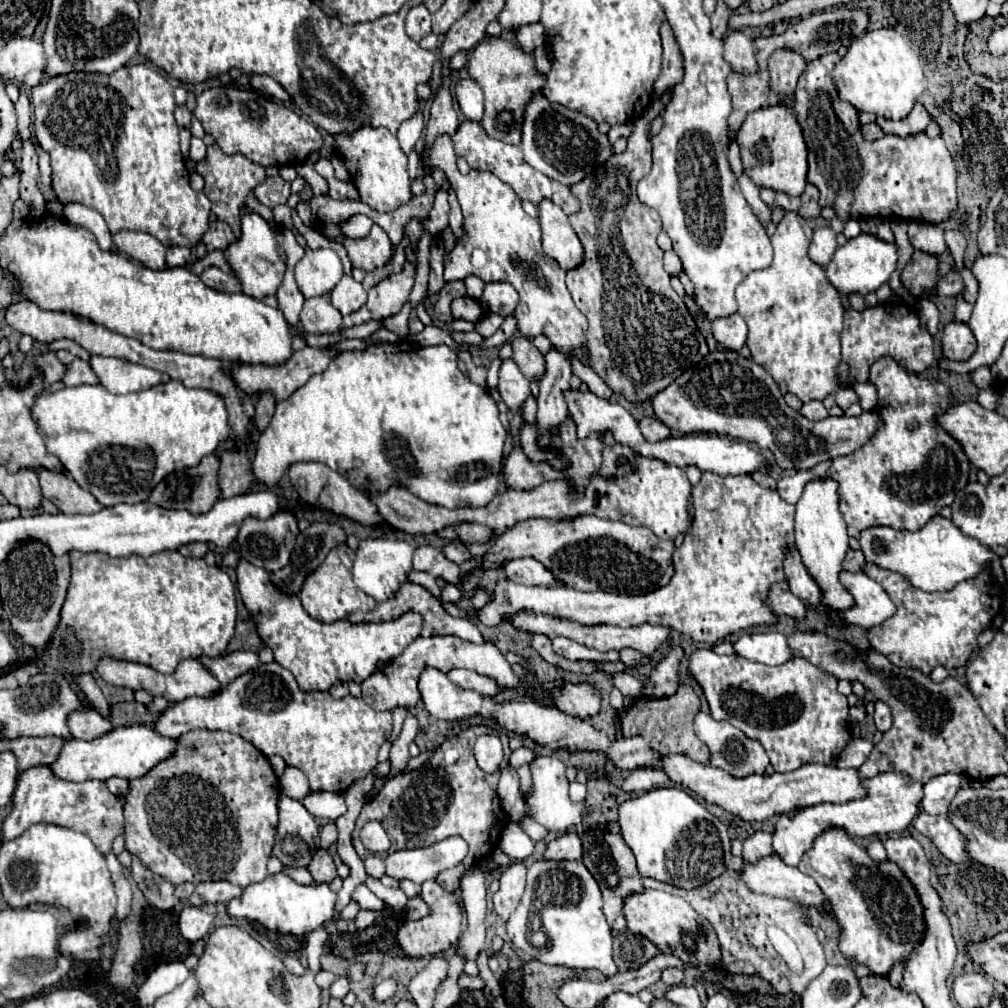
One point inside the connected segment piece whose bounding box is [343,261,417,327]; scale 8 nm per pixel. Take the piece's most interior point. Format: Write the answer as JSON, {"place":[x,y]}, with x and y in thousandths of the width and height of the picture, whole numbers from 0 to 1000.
{"place":[382,297]}

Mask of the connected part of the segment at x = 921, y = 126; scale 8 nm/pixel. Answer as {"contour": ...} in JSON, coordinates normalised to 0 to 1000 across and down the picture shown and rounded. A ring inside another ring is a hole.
{"contour":[[[910,102],[906,106],[906,110],[894,118],[894,120],[880,120],[880,118],[874,118],[870,116],[870,124],[878,130],[878,132],[886,132],[886,134],[892,134],[892,136],[902,136],[902,134],[908,134],[908,132],[914,132],[918,130],[918,126],[924,122],[924,116],[920,112],[920,108]],[[878,122],[882,124],[882,128],[878,128]]]}

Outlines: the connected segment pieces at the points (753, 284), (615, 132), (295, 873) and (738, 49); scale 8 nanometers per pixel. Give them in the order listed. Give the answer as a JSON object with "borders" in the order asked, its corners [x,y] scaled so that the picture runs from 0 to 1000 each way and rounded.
{"borders":[[[[781,209],[765,237],[769,249],[767,261],[761,267],[743,271],[731,285],[733,313],[743,322],[741,344],[745,346],[745,356],[751,358],[761,370],[765,370],[777,390],[787,390],[797,400],[807,396],[816,398],[822,390],[832,386],[828,380],[828,370],[834,358],[834,326],[838,311],[832,291],[818,277],[818,267],[807,261],[801,253],[805,233],[807,229],[801,219],[795,213]]],[[[618,122],[618,124],[608,124],[606,130],[602,132],[602,136],[606,136],[606,142],[610,142],[614,136],[624,136],[628,130],[626,122]]],[[[281,862],[289,872],[293,872],[295,876],[299,876],[299,878],[311,878],[313,876],[313,872],[309,870],[309,866],[307,866],[307,862]]],[[[723,31],[719,41],[719,61],[723,61],[723,64],[737,74],[745,74],[751,70],[751,61],[749,61],[749,53],[747,53],[747,41],[745,37],[737,35],[735,31]]]]}

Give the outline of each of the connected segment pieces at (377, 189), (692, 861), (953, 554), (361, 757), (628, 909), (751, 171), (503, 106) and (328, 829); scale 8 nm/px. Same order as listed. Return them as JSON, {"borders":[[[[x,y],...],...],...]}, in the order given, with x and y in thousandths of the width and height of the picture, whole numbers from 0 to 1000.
{"borders":[[[[358,124],[350,132],[330,134],[332,150],[342,162],[360,201],[374,207],[376,211],[388,211],[408,197],[408,178],[404,172],[404,152],[396,146],[394,136],[382,126]]],[[[646,783],[636,791],[622,793],[614,799],[614,818],[638,870],[648,870],[676,882],[689,882],[721,862],[721,820],[678,783]]],[[[926,513],[912,527],[890,527],[886,523],[862,523],[854,529],[854,547],[858,549],[858,557],[864,557],[876,564],[898,570],[906,582],[916,586],[941,586],[955,574],[967,572],[977,559],[983,557],[983,570],[997,578],[993,553],[989,553],[981,543],[973,541],[969,535],[955,531],[943,515]]],[[[259,658],[255,664],[235,672],[231,678],[223,680],[221,686],[211,691],[188,691],[180,697],[166,701],[158,713],[152,717],[152,723],[162,731],[180,731],[182,727],[201,721],[201,723],[221,723],[239,729],[249,735],[259,747],[265,751],[279,749],[285,759],[299,763],[307,771],[309,785],[330,785],[340,787],[354,773],[364,771],[374,759],[374,745],[386,733],[390,723],[390,707],[388,705],[370,705],[358,691],[342,689],[340,693],[330,693],[326,686],[311,686],[303,688],[297,684],[293,672],[283,662],[271,658]]],[[[638,882],[636,886],[624,888],[620,892],[620,898],[616,904],[620,906],[622,920],[628,926],[634,926],[634,928],[642,930],[644,934],[648,934],[654,939],[654,943],[670,945],[678,953],[689,955],[689,959],[693,959],[693,961],[715,953],[715,941],[713,941],[707,920],[680,892],[660,886],[660,884]]],[[[779,104],[755,106],[741,114],[729,140],[735,146],[739,172],[753,186],[793,195],[801,184],[801,144],[787,110]]],[[[481,37],[465,57],[465,74],[475,82],[481,94],[481,112],[477,118],[479,128],[485,136],[515,144],[517,142],[517,122],[521,102],[531,90],[541,86],[541,74],[535,74],[529,64],[529,55],[523,55],[513,45],[497,37]]],[[[332,816],[320,818],[316,830],[318,830],[318,842],[326,842],[326,838],[334,834],[334,820],[332,820]]]]}

